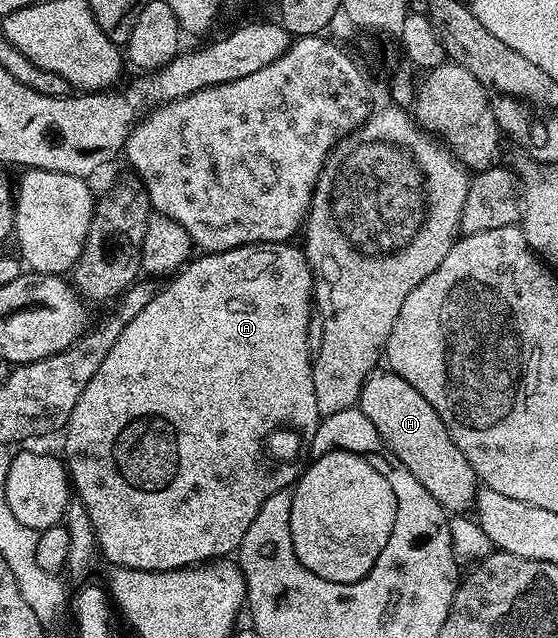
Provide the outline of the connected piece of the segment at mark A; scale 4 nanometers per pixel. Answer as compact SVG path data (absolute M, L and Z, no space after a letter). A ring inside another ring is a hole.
M292 241L256 242L250 246L240 246L239 248L231 248L230 250L202 253L201 256L205 259L205 286L201 286L201 261L197 257L194 257L192 261L186 265L185 269L178 270L176 274L172 275L172 277L170 277L168 281L166 281L164 285L158 289L157 295L151 300L151 304L147 304L147 308L143 308L143 312L139 312L139 316L128 319L128 321L120 327L118 338L115 340L114 346L110 348L109 352L107 352L106 358L101 364L99 364L98 371L91 376L90 382L85 388L83 388L82 395L79 396L79 400L75 404L74 410L70 413L69 421L63 430L63 435L65 434L65 437L63 437L63 444L68 446L70 454L67 461L68 476L69 478L74 476L74 474L77 474L77 470L97 470L97 474L101 474L101 466L105 466L105 474L101 474L101 478L77 478L71 482L72 489L75 491L79 486L105 486L105 482L113 482L113 486L117 486L117 490L78 490L76 492L85 495L86 501L92 502L94 510L98 511L97 515L94 517L94 521L98 522L96 530L102 533L101 539L98 540L99 550L102 550L102 552L105 553L111 561L115 562L113 564L116 567L127 570L180 570L182 566L204 564L210 560L216 560L232 555L232 550L234 553L234 551L240 547L243 536L247 532L247 528L251 528L249 520L253 518L253 514L256 514L256 511L263 508L263 504L268 498L270 498L271 495L273 495L273 493L277 490L284 490L289 486L287 482L286 469L267 464L262 459L261 418L265 420L265 424L267 424L267 420L271 420L271 422L273 422L273 424L271 424L271 428L276 425L276 421L286 420L297 423L301 420L299 410L304 411L311 404L317 403L317 397L315 396L315 380L313 379L313 364L309 353L309 345L307 344L307 336L309 335L309 327L311 325L309 314L311 318L311 311L315 306L315 299L313 297L313 269L311 269L309 262L305 258L304 249L302 249L300 245L293 245L294 243ZM251 406L255 406L255 408L259 410L259 428L257 428L257 422L255 422L255 430L253 430L253 434L251 434L251 430L243 432L243 434L249 434L249 440L247 440L247 442L243 442L243 444L241 444L241 448L239 448L239 446L231 446L231 444L235 444L235 442L237 442L237 440L235 440L235 436L239 438L241 430L239 430L239 428L231 428L231 424L229 424L227 420L231 420L231 418L235 418L235 420L237 420L237 418L243 418L243 416L241 416L241 414L243 414L243 408L245 408L245 412L249 412L249 410L251 410Z

